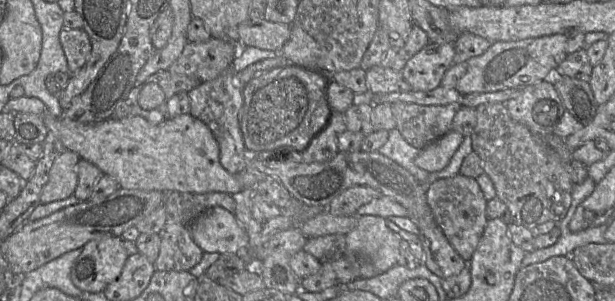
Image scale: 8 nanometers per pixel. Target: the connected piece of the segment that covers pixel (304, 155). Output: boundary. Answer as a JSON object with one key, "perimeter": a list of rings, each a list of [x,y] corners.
{"perimeter":[[[333,111],[327,126],[312,139],[305,150],[298,150],[294,155],[294,161],[314,163],[332,159],[339,151],[337,138],[345,130],[347,127],[343,113]]]}

